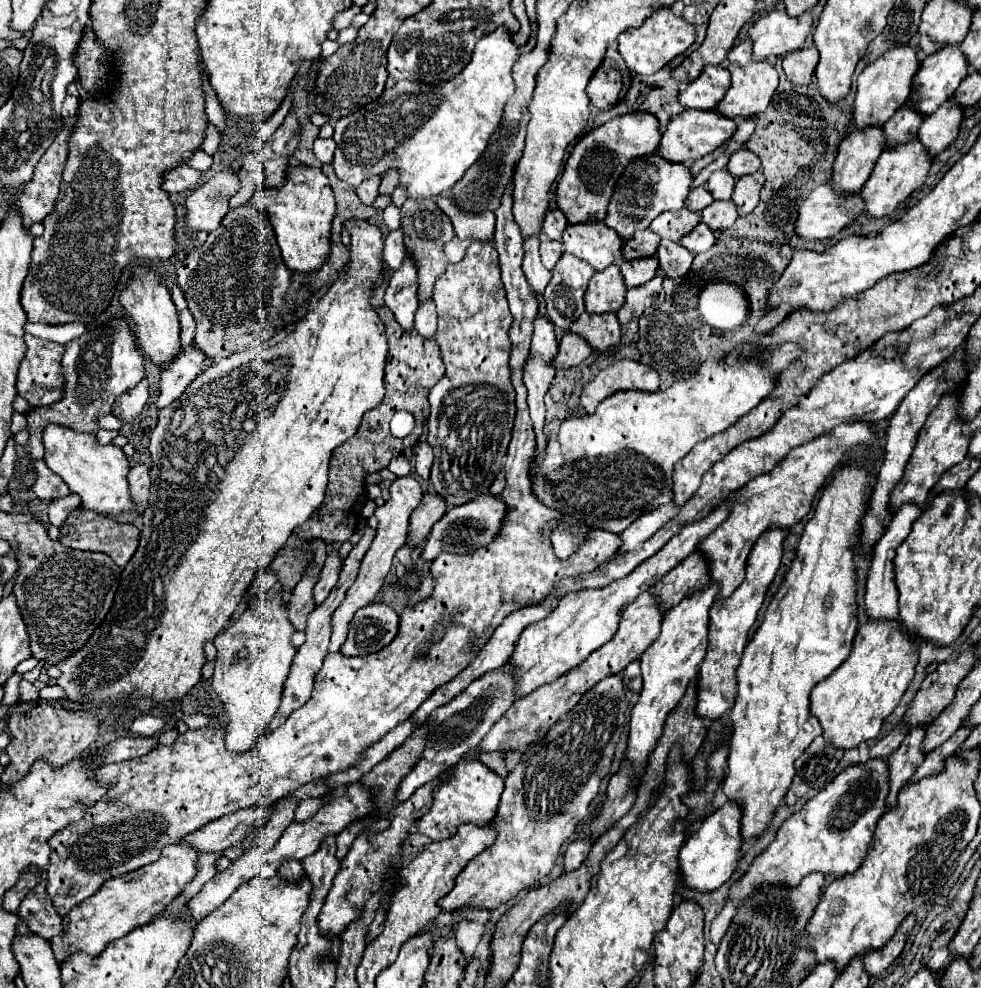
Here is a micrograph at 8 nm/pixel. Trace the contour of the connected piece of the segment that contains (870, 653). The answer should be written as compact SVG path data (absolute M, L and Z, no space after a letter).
M868 622L854 636L852 652L846 662L822 680L810 696L810 712L818 718L824 738L838 750L852 750L860 742L878 736L888 714L898 706L906 692L918 652L912 636L896 622Z

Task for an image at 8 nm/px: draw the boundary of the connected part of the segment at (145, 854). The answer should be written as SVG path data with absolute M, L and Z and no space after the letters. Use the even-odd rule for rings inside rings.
M512 178L496 210L494 244L500 254L502 282L514 316L510 328L510 366L518 408L504 464L506 488L502 496L508 506L508 518L498 538L472 554L440 554L430 566L434 592L426 600L402 610L396 638L384 650L368 656L346 658L344 654L328 654L314 678L312 698L292 712L280 728L262 734L250 752L232 754L224 748L224 730L200 728L180 734L172 746L156 746L140 758L98 768L96 780L110 786L106 796L86 808L82 820L68 824L48 842L52 854L46 870L46 892L60 916L92 896L108 878L154 862L164 846L180 842L204 824L242 808L272 804L312 780L356 766L372 744L410 718L438 686L464 670L510 612L538 604L560 578L576 578L592 572L618 550L618 534L592 530L572 558L556 558L550 544L550 530L558 512L540 504L530 490L528 468L536 452L536 442L526 406L526 386L522 384L522 364L530 354L538 300L522 272L524 250L522 232L512 216ZM102 832L108 832L108 840L100 838Z

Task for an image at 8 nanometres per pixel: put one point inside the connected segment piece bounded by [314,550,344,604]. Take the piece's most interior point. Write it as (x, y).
(329, 576)

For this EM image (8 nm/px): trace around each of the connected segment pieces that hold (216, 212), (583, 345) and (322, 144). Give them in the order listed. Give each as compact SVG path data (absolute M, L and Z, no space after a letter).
M222 170L206 184L196 188L186 200L186 228L190 232L212 232L228 212L228 200L240 190L240 180L234 172Z
M566 332L558 344L558 354L552 360L552 366L556 370L578 366L582 360L586 360L590 356L590 352L592 352L592 348L588 346L588 342L584 338Z
M318 138L318 140L314 142L314 154L316 154L316 158L318 158L320 162L324 162L324 164L332 162L334 150L336 150L336 142L334 142L332 138L328 138L328 140Z

